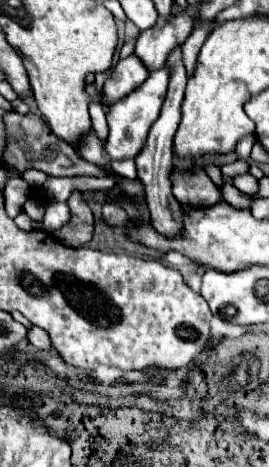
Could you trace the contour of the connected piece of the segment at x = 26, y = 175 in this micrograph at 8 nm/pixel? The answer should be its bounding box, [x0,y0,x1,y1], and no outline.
[23,168,47,186]

